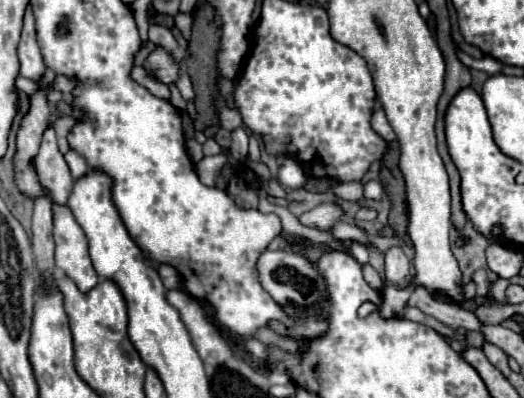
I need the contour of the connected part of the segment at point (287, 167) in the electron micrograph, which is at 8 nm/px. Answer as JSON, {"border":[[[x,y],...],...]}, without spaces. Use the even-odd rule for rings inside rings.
{"border":[[[285,157],[283,163],[277,169],[277,179],[285,187],[301,187],[301,183],[307,181],[307,175],[305,175],[303,167],[299,165],[299,161],[295,161],[291,157]]]}

